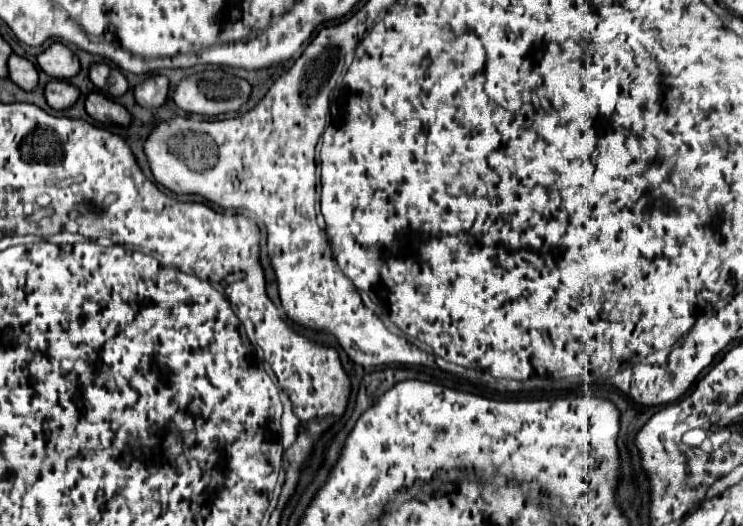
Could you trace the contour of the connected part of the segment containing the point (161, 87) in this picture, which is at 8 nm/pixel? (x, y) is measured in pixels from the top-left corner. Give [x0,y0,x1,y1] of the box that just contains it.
[135,75,169,109]

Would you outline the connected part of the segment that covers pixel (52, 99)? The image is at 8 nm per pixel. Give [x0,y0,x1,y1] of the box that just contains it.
[45,81,79,111]

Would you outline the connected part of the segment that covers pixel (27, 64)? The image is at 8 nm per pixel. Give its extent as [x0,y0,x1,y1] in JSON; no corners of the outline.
[9,53,39,91]

